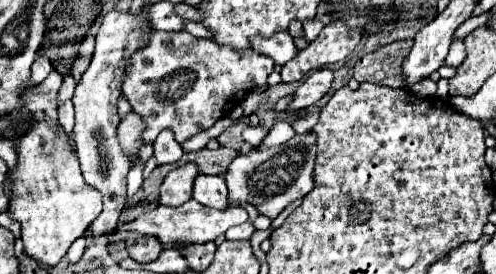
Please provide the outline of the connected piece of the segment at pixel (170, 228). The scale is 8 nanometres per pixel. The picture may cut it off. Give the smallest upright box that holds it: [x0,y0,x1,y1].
[111,200,247,244]

